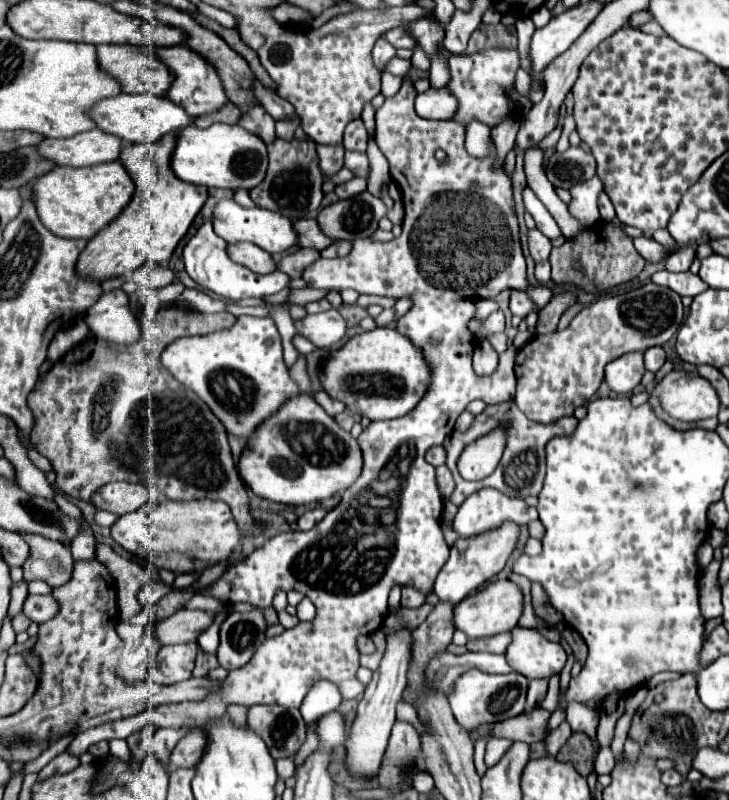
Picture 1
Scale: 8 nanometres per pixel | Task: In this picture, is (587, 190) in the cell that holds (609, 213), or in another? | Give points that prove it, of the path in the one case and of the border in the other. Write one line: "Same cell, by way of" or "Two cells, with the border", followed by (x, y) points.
Two cells, with the border (602, 220), (601, 213), (599, 213), (598, 208), (598, 196), (601, 191), (604, 191)

